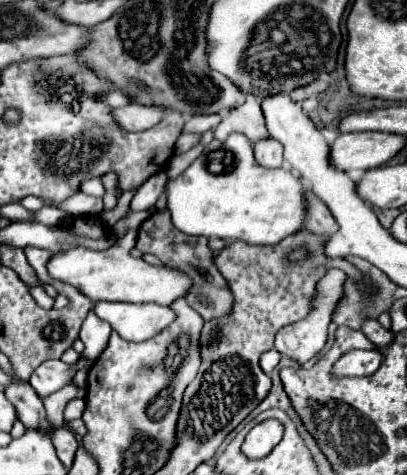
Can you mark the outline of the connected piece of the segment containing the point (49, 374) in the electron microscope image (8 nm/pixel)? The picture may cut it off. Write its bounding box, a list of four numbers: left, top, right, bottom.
[28,360,90,398]

